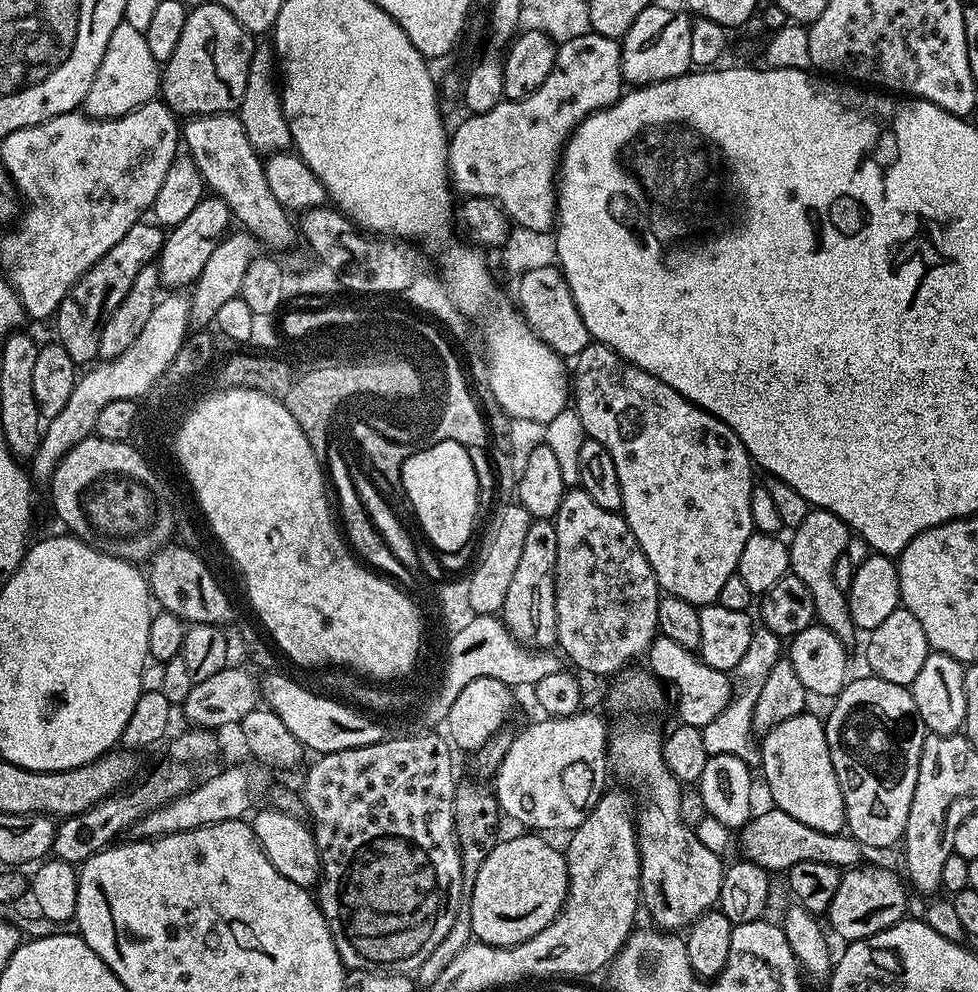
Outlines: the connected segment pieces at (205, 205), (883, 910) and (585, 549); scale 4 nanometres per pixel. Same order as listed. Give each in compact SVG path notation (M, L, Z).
M208 194L198 202L198 206L194 206L194 210L190 210L188 217L182 218L182 222L171 225L158 257L161 285L168 290L184 290L184 287L187 289L195 285L202 274L202 266L206 266L210 254L214 254L214 246L218 246L224 239L229 231L228 223L232 224L233 220L227 203L220 200L219 196Z
M849 867L841 875L838 891L834 894L834 902L830 902L826 913L827 927L831 931L833 928L844 942L864 940L867 936L878 934L905 919L907 913L904 911L908 908L909 889L902 876L900 881L899 874L891 872L888 868L862 867Z
M572 486L565 491L554 523L558 534L554 598L556 644L563 659L573 664L569 664L573 669L581 673L589 672L592 676L615 677L631 665L628 664L631 660L639 656L640 659L647 657L648 648L658 635L658 606L662 599L662 589L656 583L656 575L646 554L642 554L642 546L638 546L638 538L634 538L623 515L602 510L602 506L598 506L598 502L594 502L594 498L590 498L590 494L586 494L583 488Z

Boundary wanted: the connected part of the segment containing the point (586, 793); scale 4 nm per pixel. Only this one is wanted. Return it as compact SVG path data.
M581 710L566 718L540 718L537 724L516 732L513 745L506 750L506 758L502 758L500 769L494 773L494 795L505 817L516 819L525 829L539 830L544 834L556 831L571 833L572 829L582 826L604 795L608 768L610 772L608 724L598 713L588 711Z

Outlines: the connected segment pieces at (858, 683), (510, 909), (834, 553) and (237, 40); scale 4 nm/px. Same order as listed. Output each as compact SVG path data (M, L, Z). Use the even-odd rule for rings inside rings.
M873 674L865 675L861 680L855 680L855 678L849 679L844 689L835 697L834 703L831 705L831 709L826 716L824 726L826 730L826 742L830 746L830 762L834 762L834 774L838 774L838 786L842 790L847 831L865 849L892 848L895 844L897 847L903 841L904 831L906 830L906 818L910 818L910 802L914 802L914 786L918 782L918 762L922 758L922 746L924 745L926 729L922 718L918 714L918 706L914 706L914 698L907 687L884 681Z
M523 834L509 841L499 841L486 854L478 878L470 889L470 914L472 915L472 934L481 944L495 948L512 948L515 944L534 938L564 909L564 899L568 896L568 858L561 850L555 849L547 838L540 834Z
M826 508L810 510L806 519L791 533L792 540L788 544L788 563L791 575L802 578L806 590L810 590L810 598L814 598L816 620L829 628L838 639L843 642L850 641L852 635L858 632L856 624L851 620L848 609L848 597L845 589L834 582L834 566L840 556L845 555L848 549L848 536L850 529L842 518Z
M201 2L191 9L186 18L186 26L178 38L178 46L174 54L162 65L159 95L165 104L180 118L214 115L216 113L235 113L242 102L242 94L246 94L246 78L254 47L253 33L247 32L219 2Z

